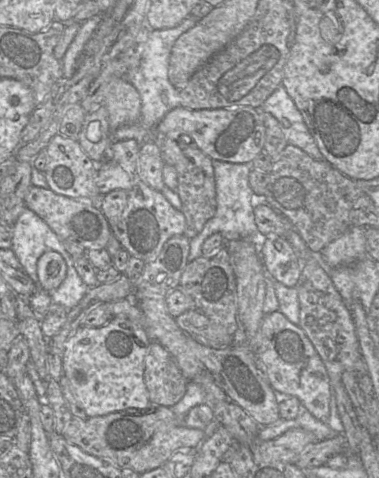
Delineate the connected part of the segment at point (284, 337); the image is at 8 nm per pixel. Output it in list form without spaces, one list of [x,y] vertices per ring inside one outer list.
[[[280,311],[265,315],[260,324],[257,358],[275,392],[297,398],[312,416],[327,423],[332,397],[327,369],[305,332]]]

